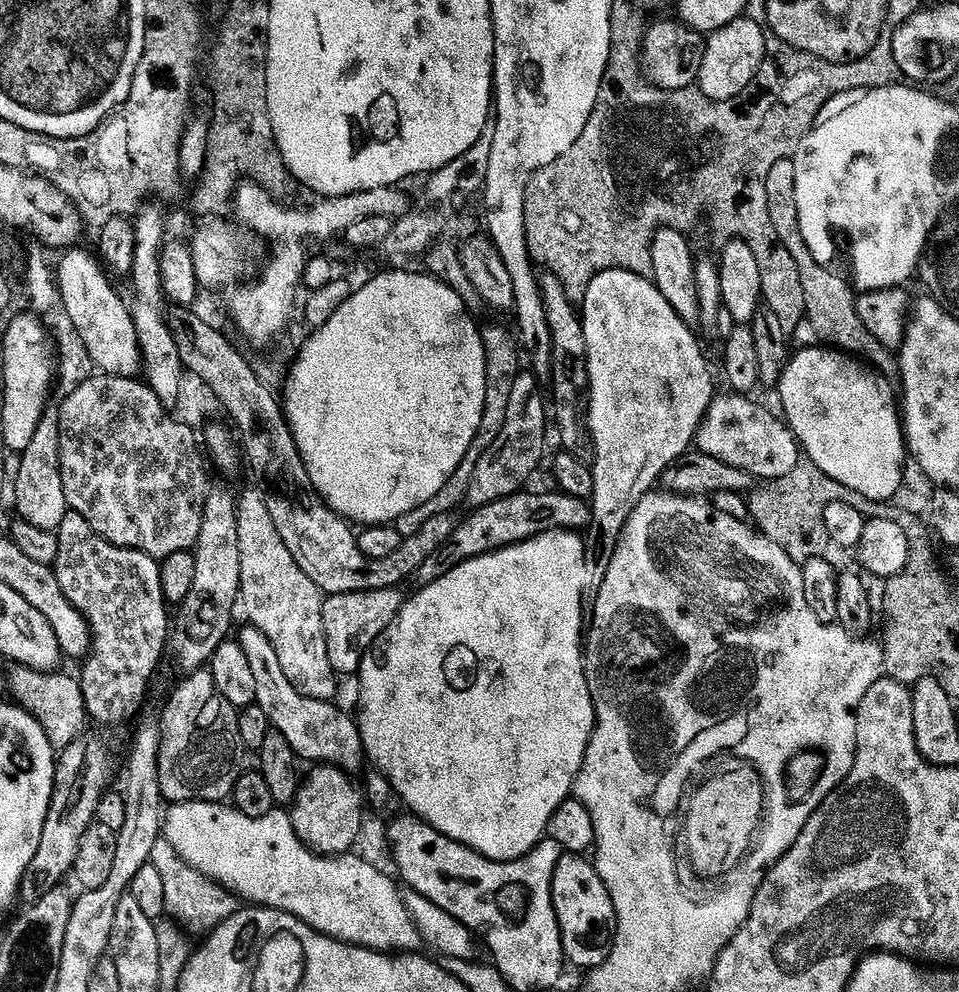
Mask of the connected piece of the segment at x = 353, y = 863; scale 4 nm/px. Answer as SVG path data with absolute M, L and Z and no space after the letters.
M207 800L172 804L169 809L162 816L167 847L241 901L289 912L323 936L383 954L384 944L372 944L380 932L368 932L368 928L384 928L384 924L404 920L400 924L400 944L388 944L388 954L412 954L421 947L416 923L401 889L396 889L397 881L357 854L321 856L313 852L296 836L287 811L274 810L266 818L246 818L235 806Z

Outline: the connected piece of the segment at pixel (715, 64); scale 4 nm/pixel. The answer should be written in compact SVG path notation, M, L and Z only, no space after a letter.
M741 18L730 22L722 30L711 33L704 45L704 57L700 62L699 91L709 100L734 100L752 85L766 59L768 42L766 28L756 20Z

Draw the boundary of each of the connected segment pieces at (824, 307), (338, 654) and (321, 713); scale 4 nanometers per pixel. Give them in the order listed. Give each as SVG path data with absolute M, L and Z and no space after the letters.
M791 162L776 164L774 170L770 170L766 178L766 194L770 206L770 222L774 222L774 230L782 246L790 250L790 258L798 262L798 274L802 274L802 290L806 290L806 320L812 325L815 335L819 338L821 336L825 340L821 340L825 345L843 353L855 354L865 361L886 359L890 356L889 349L879 344L858 318L857 293L853 285L845 277L844 281L840 274L818 266L802 238L802 230L798 226L798 206L794 202L794 166Z
M400 590L386 592L351 592L341 596L328 596L324 602L324 629L326 630L326 650L330 654L330 666L336 675L344 677L359 673L360 664L364 656L377 640L390 626L392 617L400 611L406 599L405 593Z
M244 626L244 629L240 632L240 637L238 637L238 643L240 648L244 651L246 656L246 662L250 664L250 671L254 674L254 686L256 687L256 703L259 704L262 710L266 710L266 718L268 719L269 725L275 731L278 731L282 734L282 738L286 738L286 742L290 742L290 746L292 749L296 751L297 757L301 761L304 760L316 760L312 762L319 762L324 766L341 766L344 770L350 774L356 774L356 771L359 770L363 764L366 764L366 757L364 755L364 743L362 742L362 738L360 737L360 725L357 723L355 719L352 720L347 716L344 712L339 712L335 707L337 706L335 703L326 701L326 700L315 700L314 698L306 698L302 694L298 694L298 690L294 690L294 686L290 686L290 678L286 678L286 674L282 674L282 666L278 663L278 654L274 654L274 646L270 646L270 642L266 638L266 634L262 634L257 630L257 628L251 626Z

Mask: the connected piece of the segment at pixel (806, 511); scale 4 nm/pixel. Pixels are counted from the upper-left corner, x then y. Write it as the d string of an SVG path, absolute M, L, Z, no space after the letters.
M811 462L797 464L789 476L775 481L771 488L773 492L760 492L752 500L751 519L755 527L763 536L770 538L770 542L782 546L784 553L798 565L821 559L824 551L830 548L824 521L826 506L845 499L846 489Z

